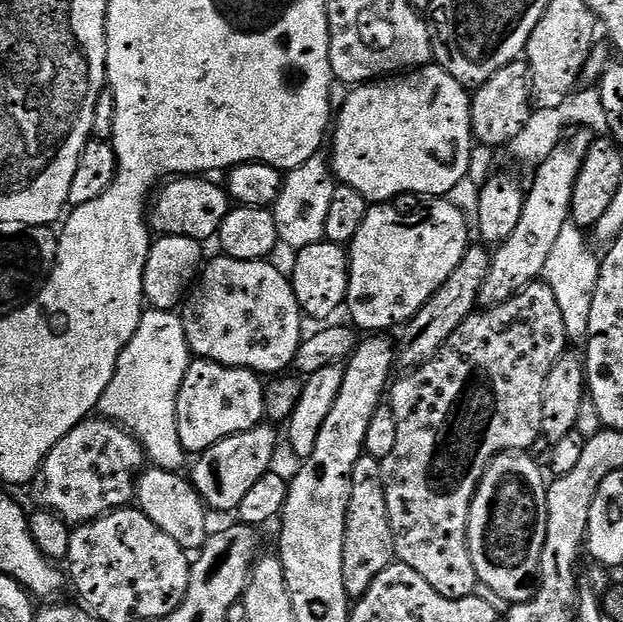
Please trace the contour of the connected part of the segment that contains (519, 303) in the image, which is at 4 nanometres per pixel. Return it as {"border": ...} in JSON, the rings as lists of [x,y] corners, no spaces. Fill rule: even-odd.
{"border":[[[535,281],[529,283],[519,295],[513,295],[508,301],[504,301],[495,307],[475,310],[474,314],[469,315],[444,341],[440,353],[432,357],[424,365],[413,368],[402,380],[395,382],[388,391],[388,405],[396,413],[398,428],[396,429],[396,449],[388,453],[386,459],[381,460],[382,465],[382,484],[386,486],[386,504],[388,505],[388,521],[392,529],[394,538],[394,553],[397,562],[408,565],[436,589],[449,599],[469,599],[479,590],[480,584],[476,565],[472,565],[472,553],[468,545],[468,517],[470,516],[470,506],[474,500],[475,493],[478,492],[478,484],[482,482],[482,474],[493,459],[503,453],[526,453],[531,449],[534,442],[542,439],[542,418],[544,417],[544,389],[548,385],[548,375],[552,369],[562,360],[563,355],[568,351],[568,336],[566,334],[563,314],[560,311],[559,302],[553,289],[546,282]]]}

